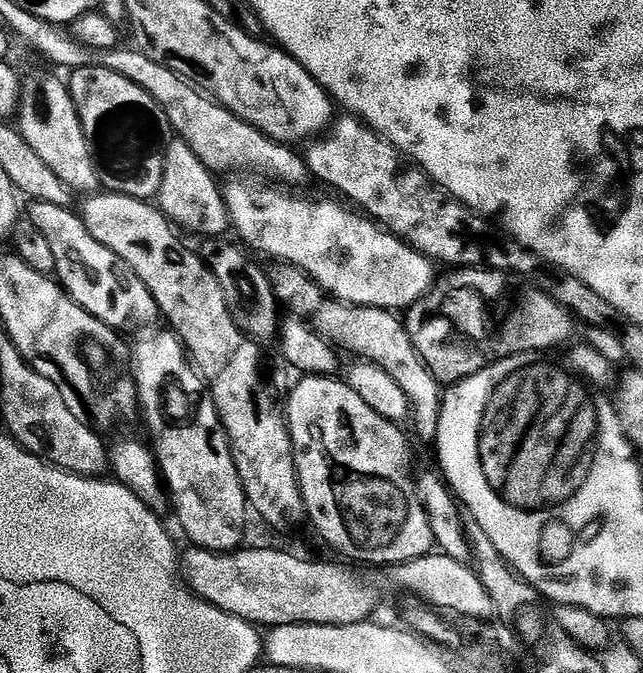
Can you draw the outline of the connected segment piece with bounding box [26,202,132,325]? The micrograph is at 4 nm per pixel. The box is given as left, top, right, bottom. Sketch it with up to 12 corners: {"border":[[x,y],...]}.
{"border":[[63,203],[26,212],[64,291],[103,324],[132,316],[114,253]]}

